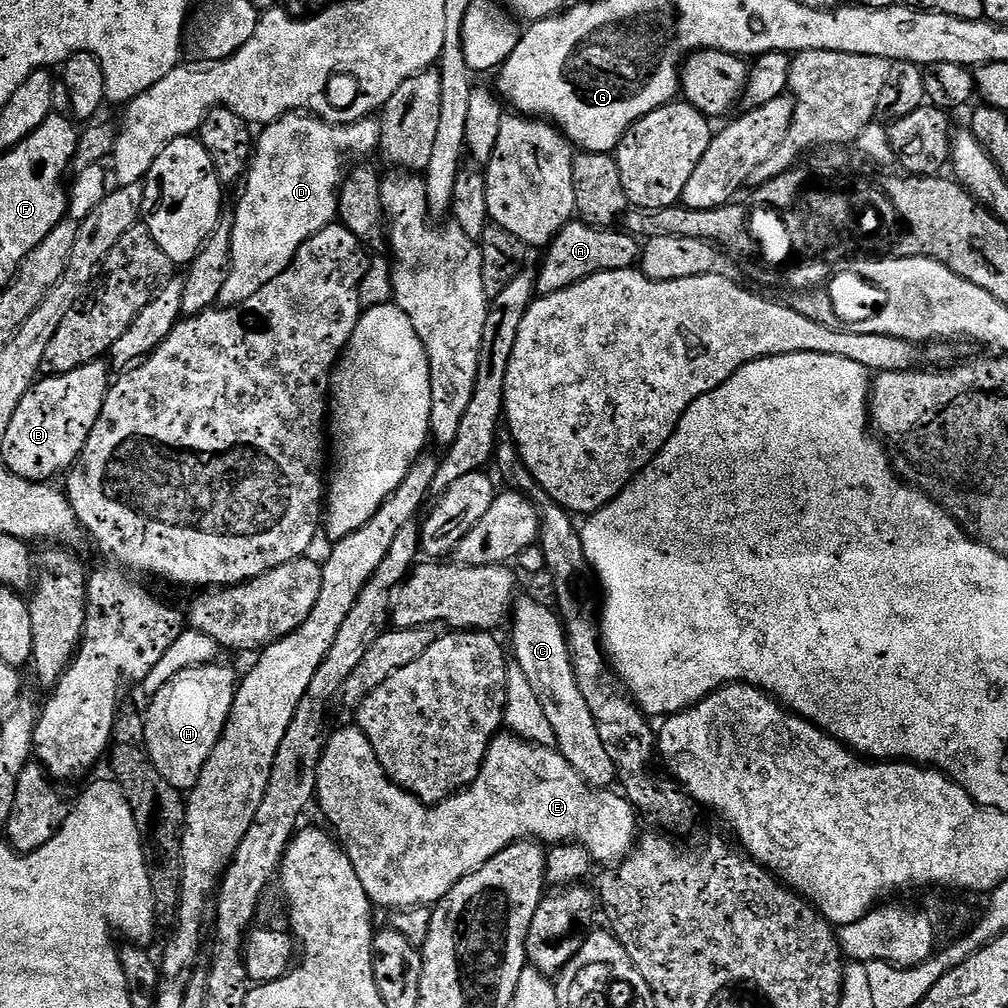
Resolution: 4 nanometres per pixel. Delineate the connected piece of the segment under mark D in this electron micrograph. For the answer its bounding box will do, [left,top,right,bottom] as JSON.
[220,114,380,306]

